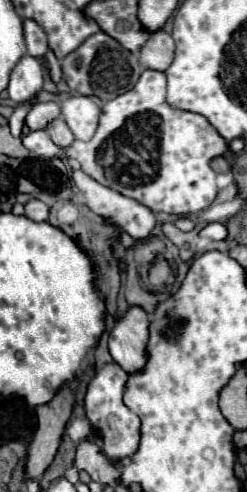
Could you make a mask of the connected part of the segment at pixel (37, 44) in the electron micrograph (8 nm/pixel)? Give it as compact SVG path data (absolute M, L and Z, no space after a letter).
M23 20L23 32L25 32L25 46L27 54L39 58L47 52L47 36L41 30L41 26L35 20Z

